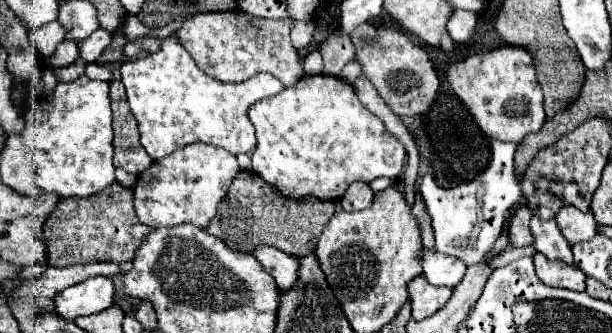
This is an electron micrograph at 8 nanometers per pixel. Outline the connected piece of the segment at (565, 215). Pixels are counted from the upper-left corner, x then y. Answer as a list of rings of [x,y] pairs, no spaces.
[[[566,207],[556,213],[556,223],[570,245],[590,241],[596,235],[596,221],[590,213],[582,213],[576,207]]]

